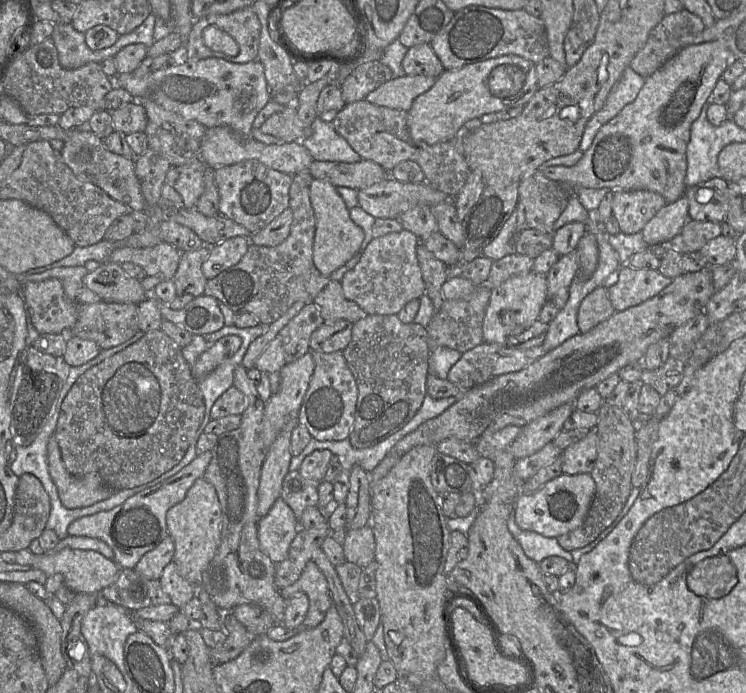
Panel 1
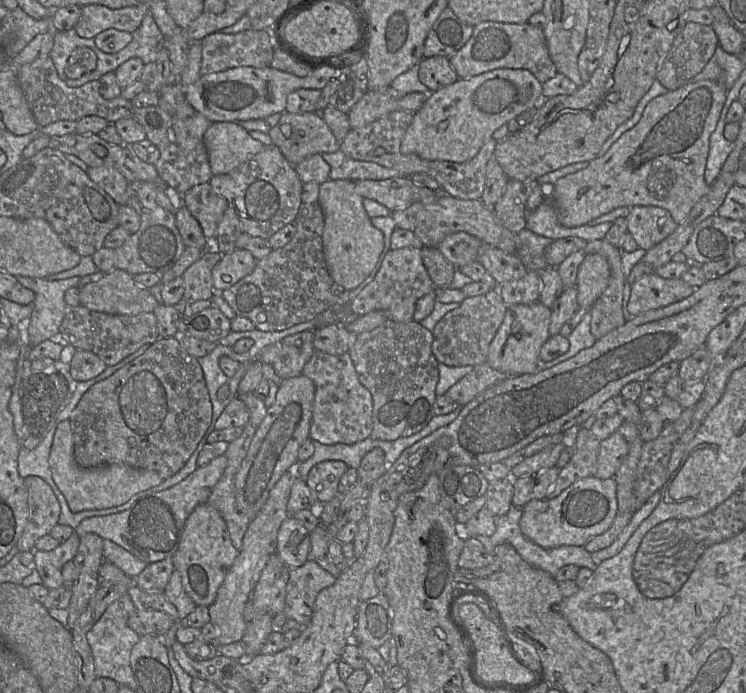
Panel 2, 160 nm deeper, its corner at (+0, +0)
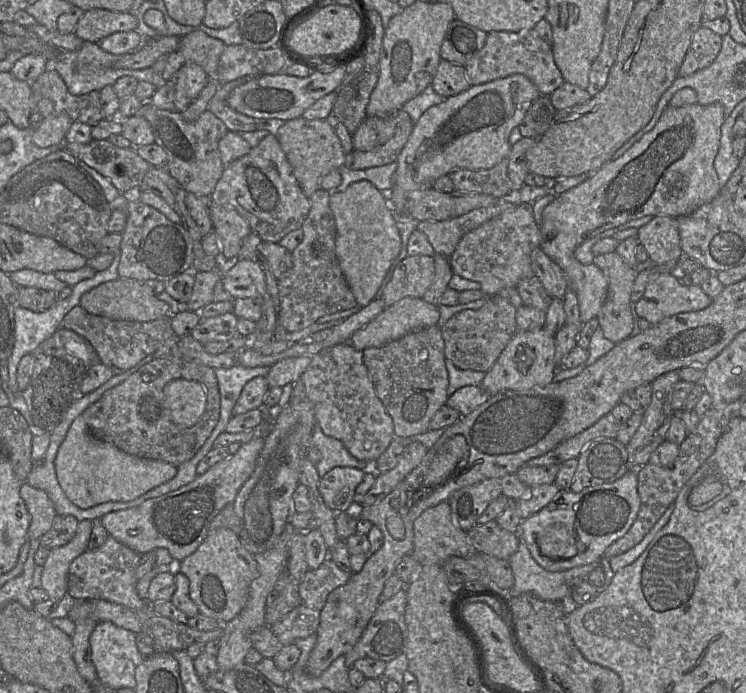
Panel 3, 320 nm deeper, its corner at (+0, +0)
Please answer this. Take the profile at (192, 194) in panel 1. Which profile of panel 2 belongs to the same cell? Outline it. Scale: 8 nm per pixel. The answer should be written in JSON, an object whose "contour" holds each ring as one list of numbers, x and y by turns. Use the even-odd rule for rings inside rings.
{"contour":[[209,182,196,185,175,198,180,198,180,203,199,222,205,237,214,240,218,223,228,208,227,200,215,194]]}

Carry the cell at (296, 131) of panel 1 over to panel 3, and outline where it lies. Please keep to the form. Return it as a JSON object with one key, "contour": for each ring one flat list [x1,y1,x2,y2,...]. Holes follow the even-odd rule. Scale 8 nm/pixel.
{"contour":[[299,117,287,120,277,131,276,137,286,154,302,192,308,199,315,191,322,189,320,183,326,174,332,169,338,169,345,165,346,153,335,130,326,119,311,120]]}

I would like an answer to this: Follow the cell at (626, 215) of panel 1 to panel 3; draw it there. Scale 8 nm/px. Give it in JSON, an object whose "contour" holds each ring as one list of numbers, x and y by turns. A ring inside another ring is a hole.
{"contour":[[652,217,647,224,638,229,636,238,647,251,653,264,676,264,684,256,675,218]]}

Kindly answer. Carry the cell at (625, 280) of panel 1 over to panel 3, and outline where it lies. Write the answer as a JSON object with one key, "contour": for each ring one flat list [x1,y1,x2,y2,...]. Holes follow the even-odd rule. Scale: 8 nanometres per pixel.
{"contour":[[663,273,647,284,643,296,635,303,634,307,640,318,646,319,653,325,679,313,703,310,711,303,712,298,700,286,682,283,675,273]]}

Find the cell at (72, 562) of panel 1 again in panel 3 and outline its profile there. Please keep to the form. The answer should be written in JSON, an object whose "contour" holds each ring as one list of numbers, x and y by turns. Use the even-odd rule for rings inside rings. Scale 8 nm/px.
{"contour":[[91,520,79,521,75,535,63,546,50,549,43,564,42,585,51,599,60,601,68,593,68,573,72,561,88,550]]}

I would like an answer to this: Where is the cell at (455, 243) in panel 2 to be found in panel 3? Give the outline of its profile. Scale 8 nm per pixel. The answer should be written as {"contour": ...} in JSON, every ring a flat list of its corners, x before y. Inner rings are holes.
{"contour":[[523,203,467,233,449,261,455,274,480,283,485,296,496,296,504,288,516,288,523,279,535,277,531,253,540,245,541,231,533,216,532,203]]}

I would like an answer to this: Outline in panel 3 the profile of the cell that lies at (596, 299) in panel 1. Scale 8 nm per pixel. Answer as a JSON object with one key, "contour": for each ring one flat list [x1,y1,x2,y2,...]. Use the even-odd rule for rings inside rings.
{"contour":[[616,252,597,255,593,263,608,279,606,300,597,315,605,338,615,344,631,336,631,291,636,271,629,267]]}

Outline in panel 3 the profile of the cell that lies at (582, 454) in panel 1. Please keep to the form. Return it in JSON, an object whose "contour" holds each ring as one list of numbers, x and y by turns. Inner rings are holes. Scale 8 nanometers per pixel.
{"contour":[[675,370,661,375,651,383,651,402,644,408,641,425,626,445,632,470,649,463,655,449,667,440,671,419,676,416,671,406,671,395,680,381,678,371]]}

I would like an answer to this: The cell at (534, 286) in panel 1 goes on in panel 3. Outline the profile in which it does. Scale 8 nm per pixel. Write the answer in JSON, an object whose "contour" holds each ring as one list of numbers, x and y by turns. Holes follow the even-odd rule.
{"contour":[[544,329,517,331,494,365,485,373,482,387,490,395,502,390,523,390,553,382,557,366,555,340]]}

